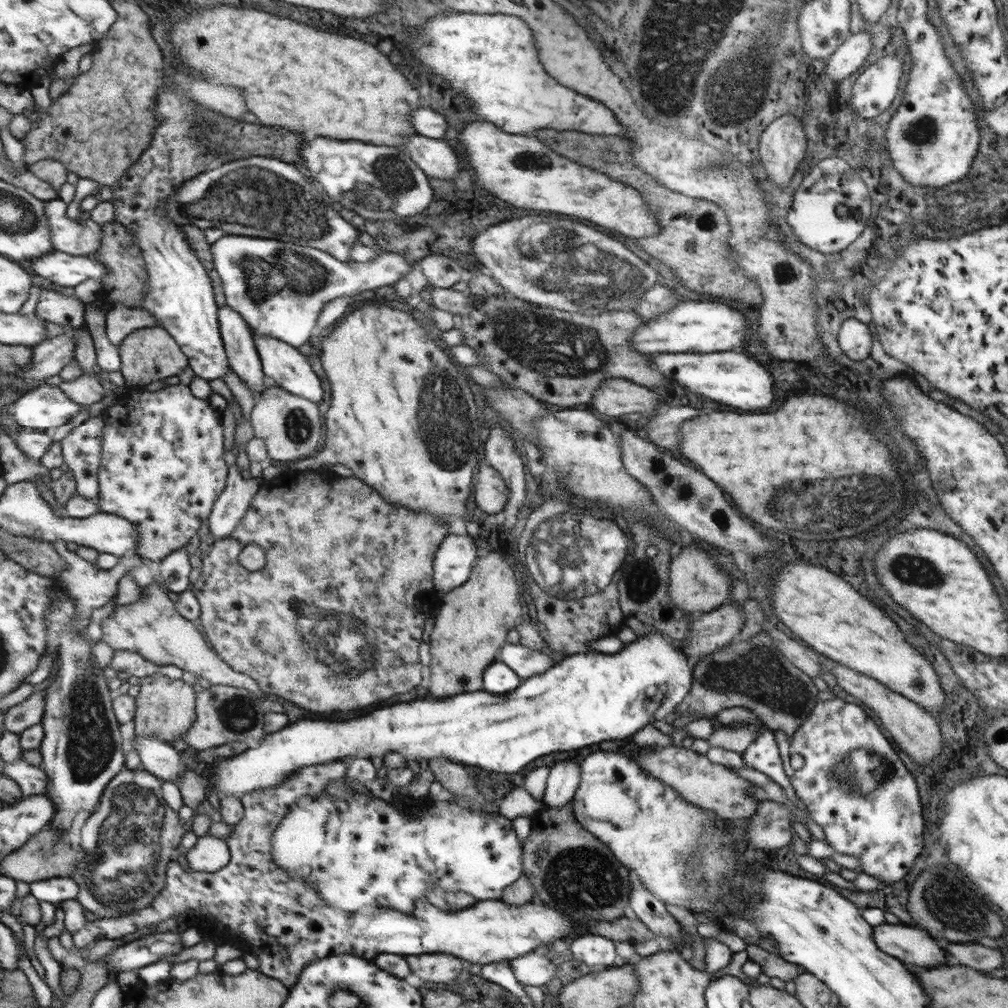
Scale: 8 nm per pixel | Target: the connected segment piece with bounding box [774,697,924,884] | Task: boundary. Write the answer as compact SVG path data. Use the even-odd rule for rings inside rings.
M834 697L826 701L818 700L810 717L806 717L793 734L787 734L782 729L774 733L784 772L811 819L824 830L826 844L838 854L854 856L860 862L858 873L870 874L882 880L881 884L902 880L914 864L916 854L922 850L922 804L912 774L904 768L876 722L860 706ZM794 754L804 758L804 765L799 770L790 765Z

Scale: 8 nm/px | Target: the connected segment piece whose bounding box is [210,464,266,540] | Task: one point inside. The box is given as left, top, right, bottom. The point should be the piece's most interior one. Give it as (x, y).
(232, 507)

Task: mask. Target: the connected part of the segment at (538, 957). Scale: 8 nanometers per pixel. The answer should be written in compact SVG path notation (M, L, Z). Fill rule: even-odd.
M541 951L514 958L509 966L520 985L542 987L554 981L557 975L557 966Z

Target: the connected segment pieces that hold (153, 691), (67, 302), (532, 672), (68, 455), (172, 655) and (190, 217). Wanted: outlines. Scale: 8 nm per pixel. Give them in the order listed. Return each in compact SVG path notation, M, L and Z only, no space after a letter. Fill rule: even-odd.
M158 673L140 680L141 692L137 696L136 735L141 738L158 738L164 742L182 740L198 721L198 693L190 678L174 680Z
M46 289L40 295L36 314L46 321L80 329L87 326L87 306L76 296Z
M506 642L501 648L498 657L500 662L506 663L523 679L542 674L560 659L560 655L544 642L542 650L530 650L522 644L512 644Z
M102 414L89 418L84 423L72 429L72 432L61 440L61 447L65 463L74 472L77 480L78 494L95 500L101 496L101 483L99 482L99 469L102 463L102 451L106 440L106 420Z
M158 582L150 586L140 602L117 607L110 618L102 622L102 630L102 639L116 651L140 653L158 666L179 666L189 677L192 674L200 674L214 685L246 688L256 692L262 699L266 699L268 695L256 679L232 668L218 654L199 622L190 620L182 612L178 612L176 603L170 600L168 591Z
M265 156L247 157L202 173L185 188L178 189L178 195L170 197L166 210L174 222L184 226L196 224L203 229L220 228L232 235L278 238L325 250L344 262L350 261L350 248L358 234L350 224L349 214L334 210L332 204L324 200L324 193L318 192L318 188L304 178L296 164Z

